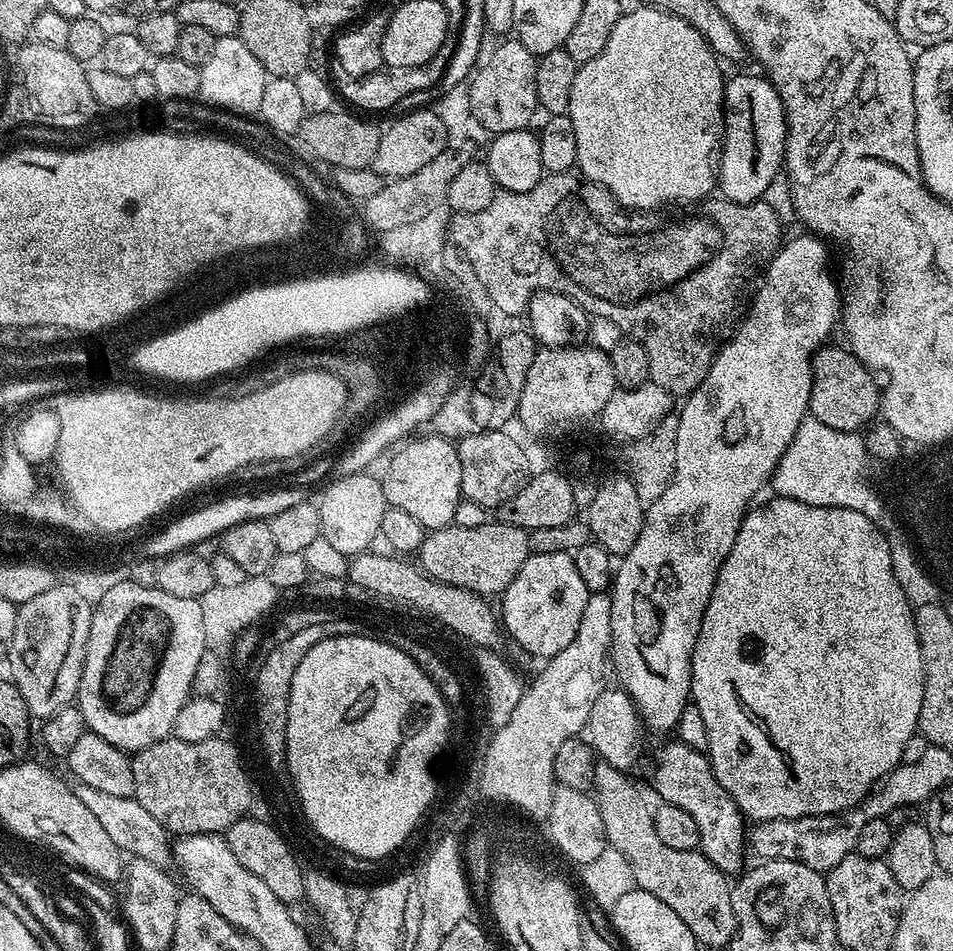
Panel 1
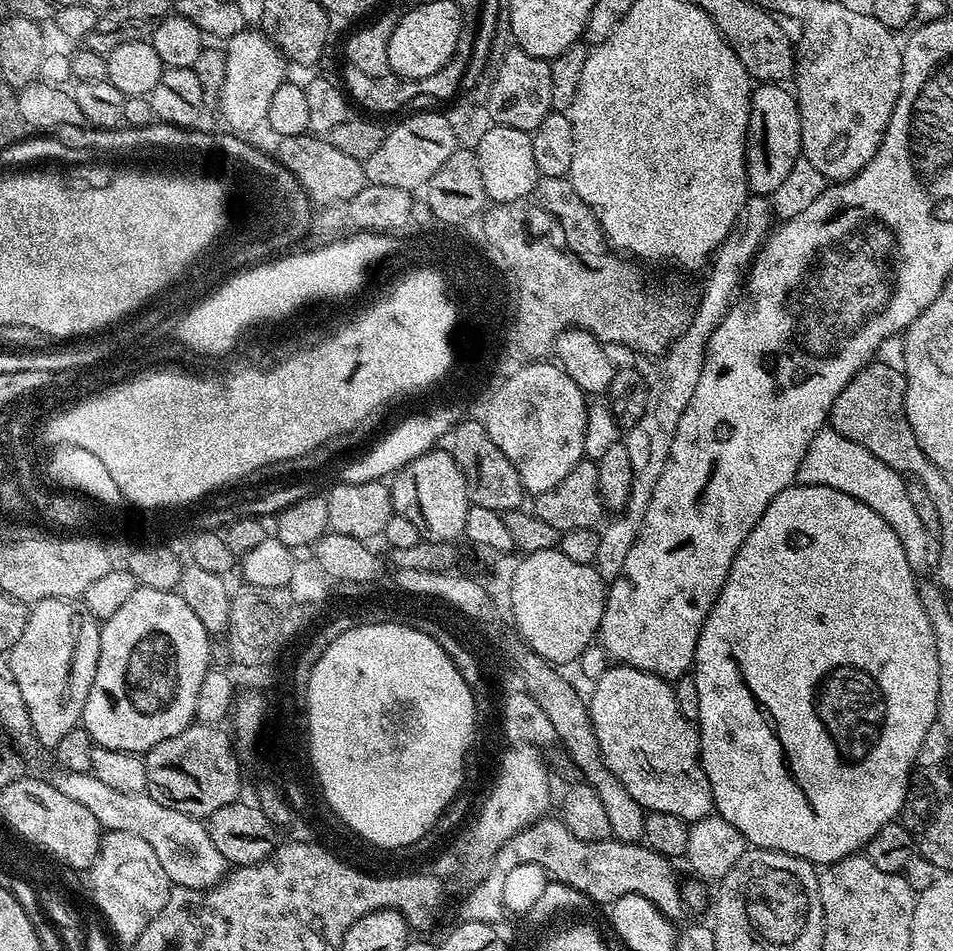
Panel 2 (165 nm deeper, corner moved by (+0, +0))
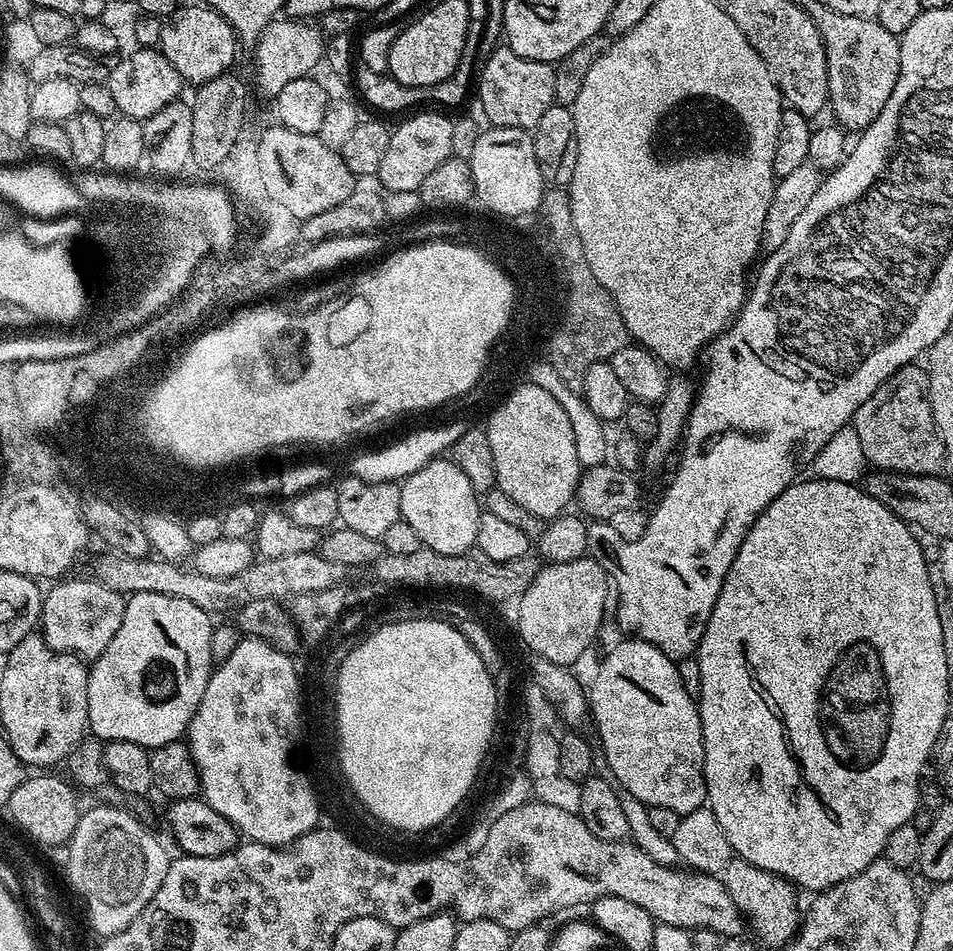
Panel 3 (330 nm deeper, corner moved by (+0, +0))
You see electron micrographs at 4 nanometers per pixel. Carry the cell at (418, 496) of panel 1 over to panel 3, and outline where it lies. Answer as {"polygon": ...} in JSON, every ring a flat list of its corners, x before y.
{"polygon":[[451,458,434,459,416,473,405,477,400,484,400,493,402,494,400,515,403,520,410,522,410,526,414,526,423,547,434,550,438,554,462,554,475,545,482,500,474,490,474,486,470,486,466,474,458,470,458,466]]}

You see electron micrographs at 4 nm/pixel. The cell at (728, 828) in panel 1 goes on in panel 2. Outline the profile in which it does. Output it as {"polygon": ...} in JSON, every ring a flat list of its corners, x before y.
{"polygon":[[629,664,612,667,597,678,587,705,602,758,614,778,648,812,674,814,689,822,713,815,710,782,700,765,700,733,678,710,675,687]]}

